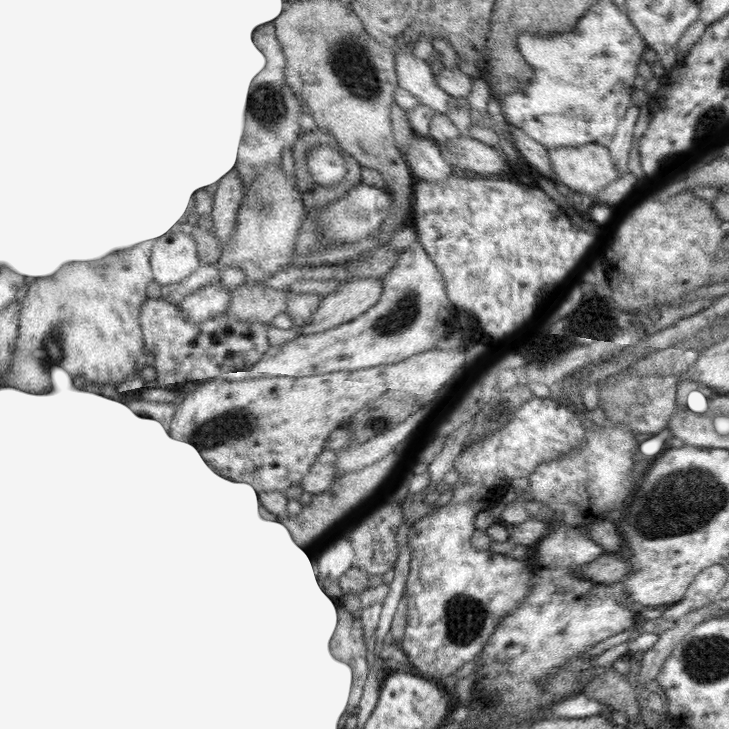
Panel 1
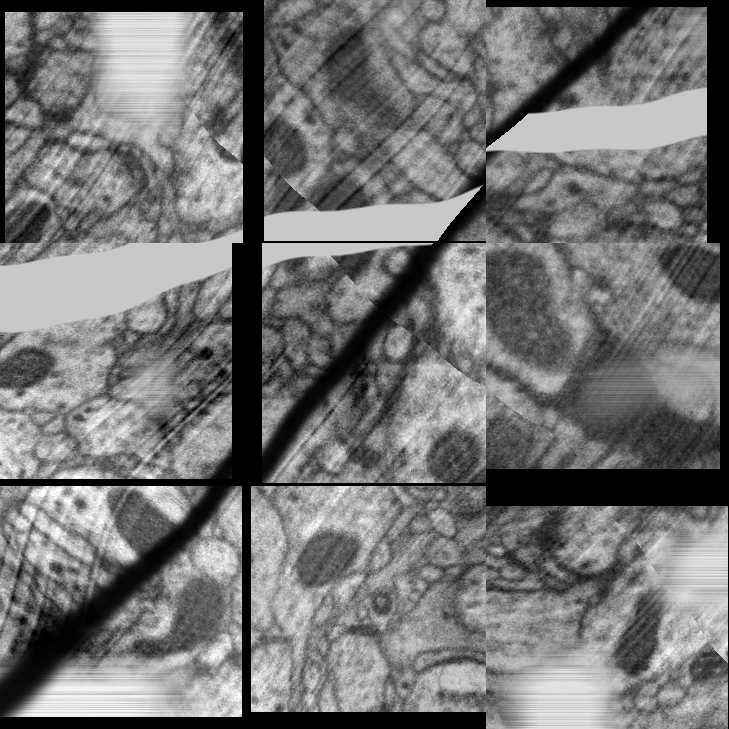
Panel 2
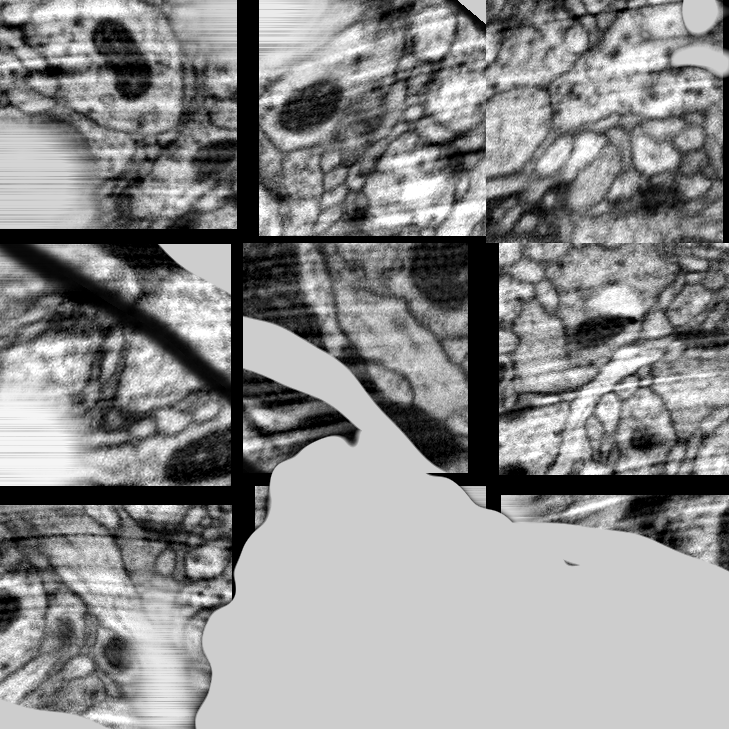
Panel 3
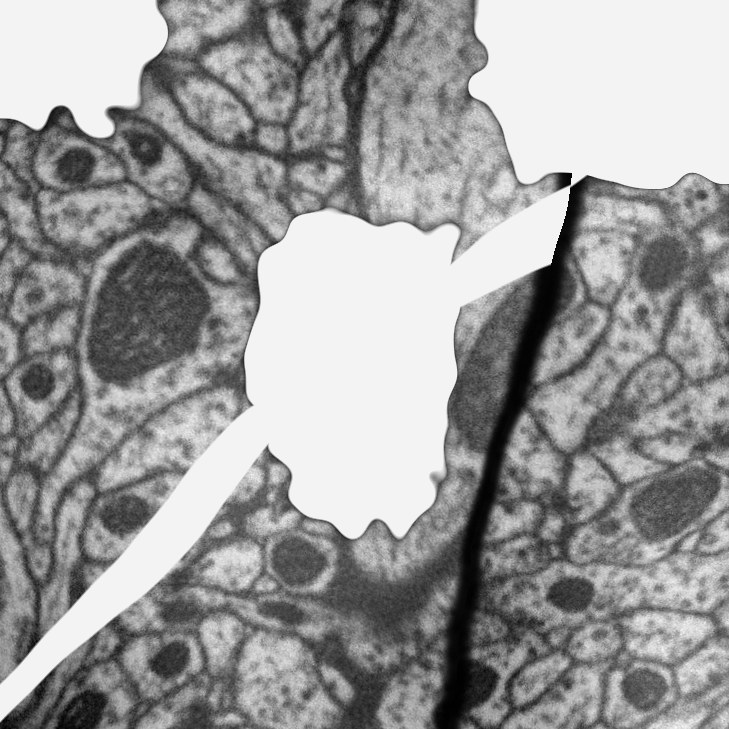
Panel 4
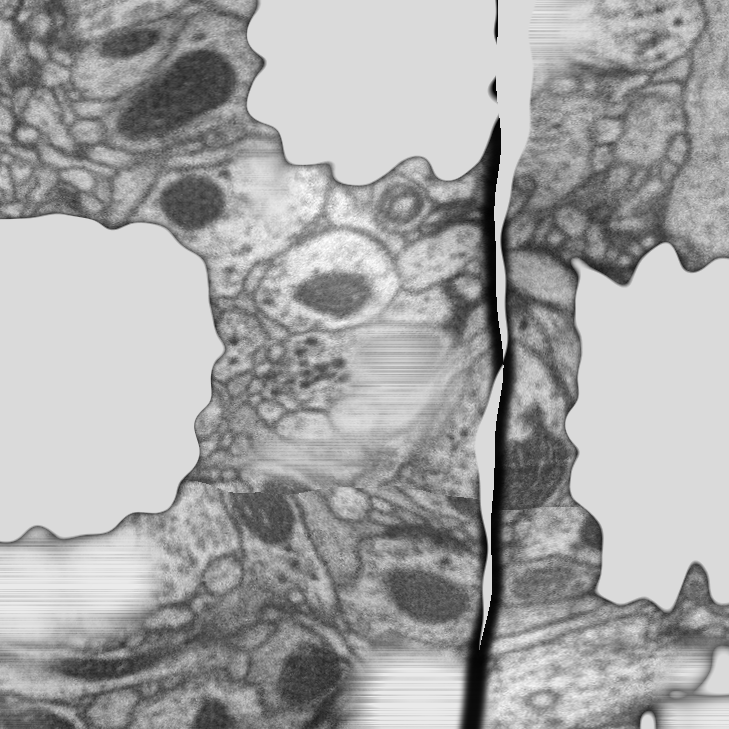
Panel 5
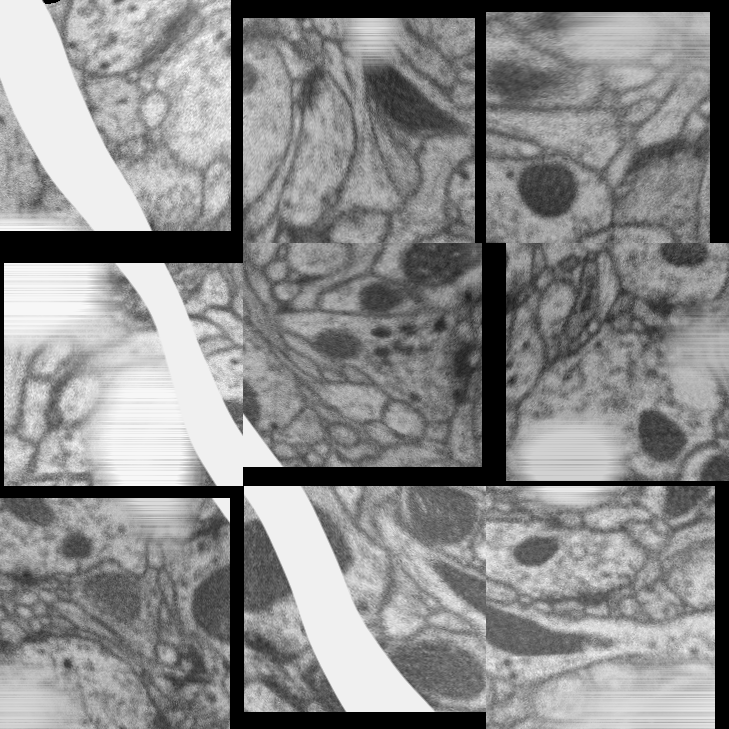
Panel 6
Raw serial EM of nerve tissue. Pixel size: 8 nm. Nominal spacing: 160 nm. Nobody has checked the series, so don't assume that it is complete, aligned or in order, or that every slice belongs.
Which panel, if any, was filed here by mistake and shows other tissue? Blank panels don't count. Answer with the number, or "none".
4

